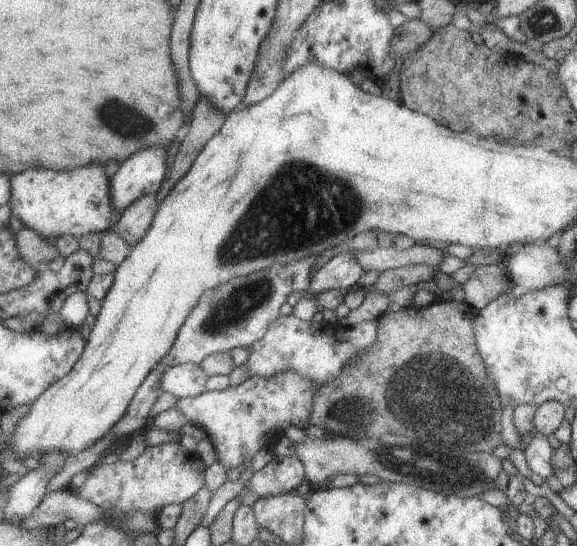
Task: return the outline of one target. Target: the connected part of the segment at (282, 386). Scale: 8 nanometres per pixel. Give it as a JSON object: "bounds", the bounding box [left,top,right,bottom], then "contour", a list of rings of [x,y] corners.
{"bounds":[177,370,318,470],"contour":[[[286,370],[270,378],[252,376],[234,388],[228,386],[223,390],[181,398],[177,407],[192,424],[206,431],[217,461],[224,466],[224,470],[230,470],[246,467],[262,448],[273,447],[279,437],[284,435],[285,428],[296,427],[303,431],[308,428],[312,402],[318,389],[316,382]]]}

